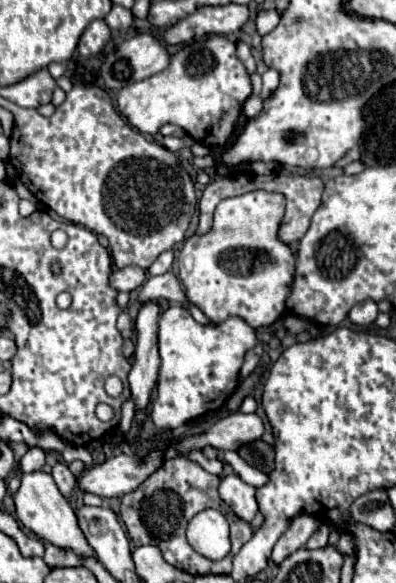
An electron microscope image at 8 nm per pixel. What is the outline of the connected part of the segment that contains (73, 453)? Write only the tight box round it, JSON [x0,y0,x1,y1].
[62,444,93,466]

